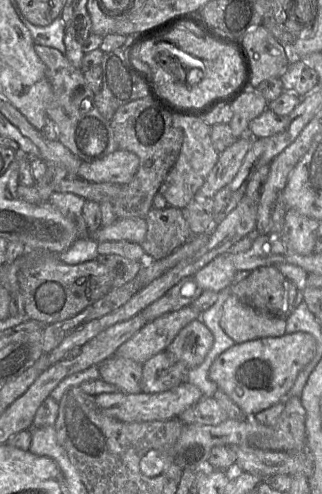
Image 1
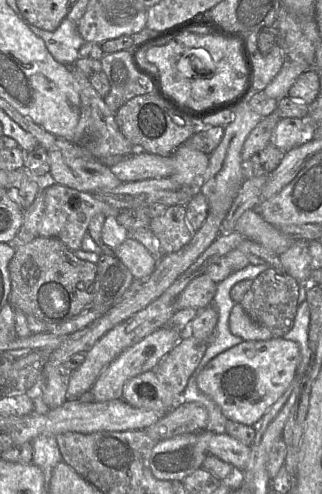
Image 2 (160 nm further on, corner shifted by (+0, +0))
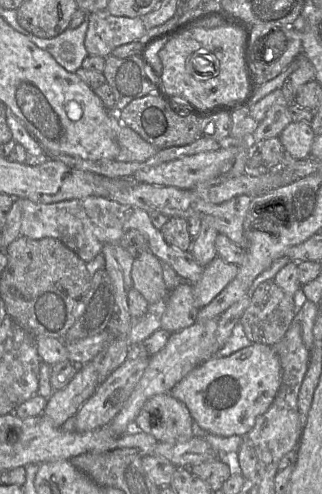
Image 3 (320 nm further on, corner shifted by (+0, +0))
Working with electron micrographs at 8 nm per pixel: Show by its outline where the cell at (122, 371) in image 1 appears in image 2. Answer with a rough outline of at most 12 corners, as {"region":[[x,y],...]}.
{"region":[[151,370],[130,378],[121,399],[168,413],[182,402]]}

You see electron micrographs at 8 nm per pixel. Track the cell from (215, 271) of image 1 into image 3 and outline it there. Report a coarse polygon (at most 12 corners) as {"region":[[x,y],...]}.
{"region":[[193,284],[167,296],[161,328],[176,333],[198,321]]}

